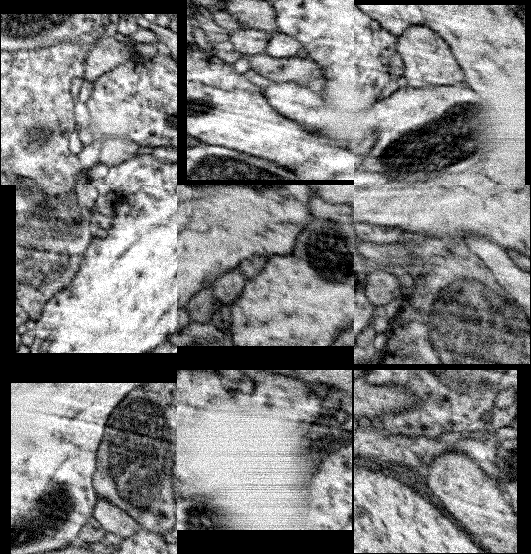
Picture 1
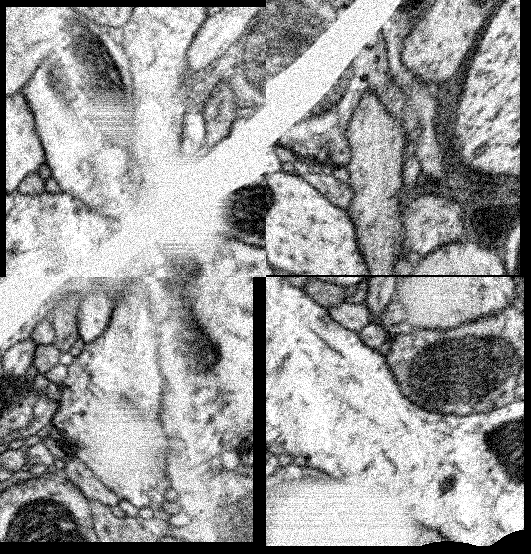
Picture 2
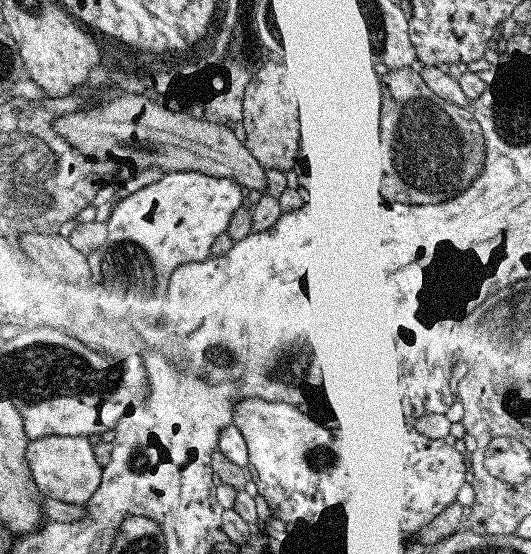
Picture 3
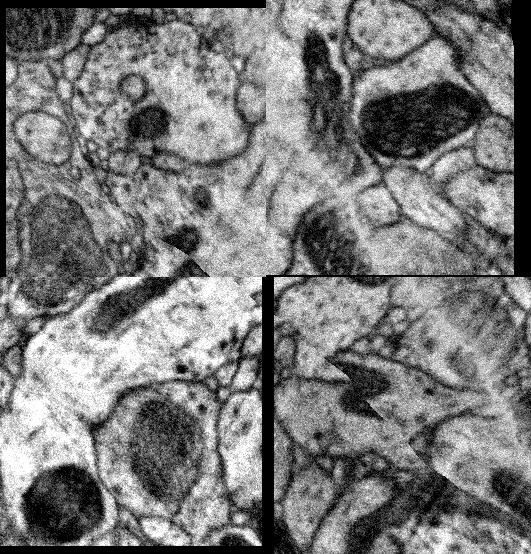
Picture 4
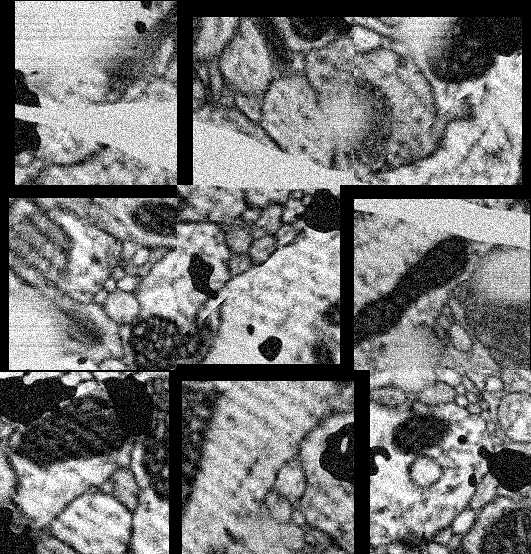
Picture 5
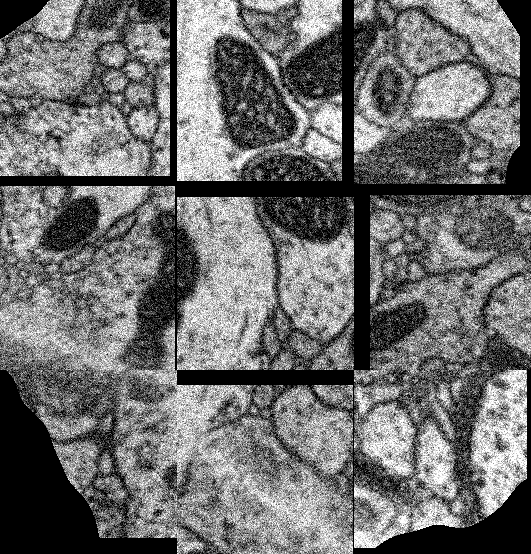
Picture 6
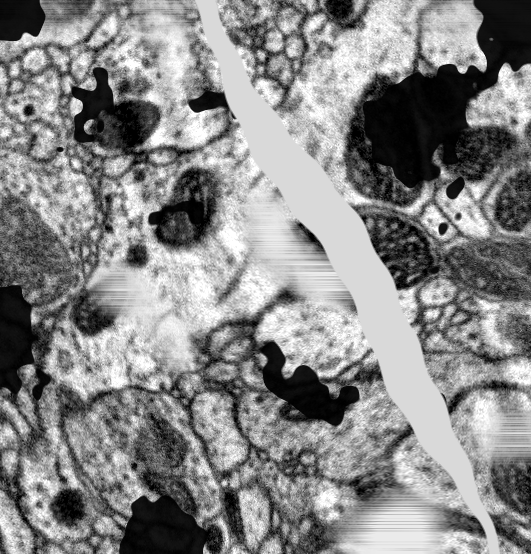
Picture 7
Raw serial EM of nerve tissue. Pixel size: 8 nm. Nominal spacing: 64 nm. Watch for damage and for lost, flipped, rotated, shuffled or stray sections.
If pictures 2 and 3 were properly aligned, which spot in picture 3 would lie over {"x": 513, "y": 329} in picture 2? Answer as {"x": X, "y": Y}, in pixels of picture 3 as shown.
{"x": 406, "y": 89}

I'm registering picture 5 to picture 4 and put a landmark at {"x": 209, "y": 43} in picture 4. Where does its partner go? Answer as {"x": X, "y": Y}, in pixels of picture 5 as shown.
{"x": 331, "y": 538}

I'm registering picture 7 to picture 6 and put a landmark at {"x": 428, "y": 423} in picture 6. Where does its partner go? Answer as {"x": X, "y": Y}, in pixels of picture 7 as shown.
{"x": 279, "y": 519}

